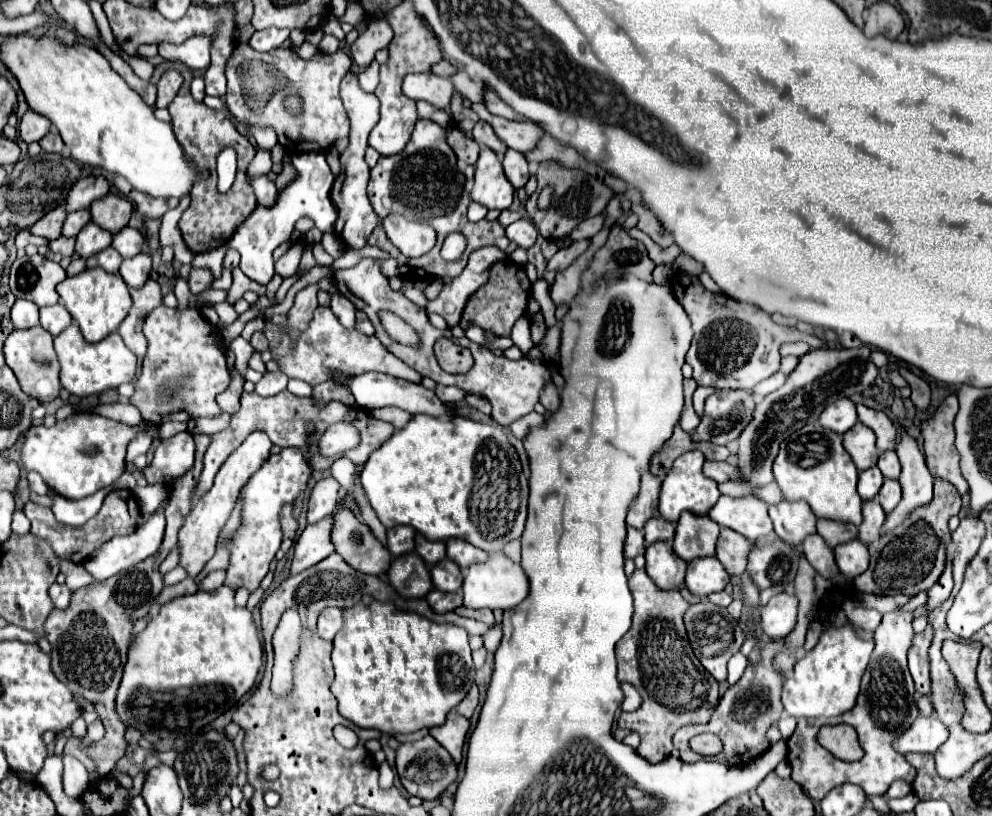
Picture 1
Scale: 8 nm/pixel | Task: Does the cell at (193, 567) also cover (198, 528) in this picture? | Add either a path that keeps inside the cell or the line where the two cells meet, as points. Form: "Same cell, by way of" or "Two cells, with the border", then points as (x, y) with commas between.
Same cell, by way of (188, 546)

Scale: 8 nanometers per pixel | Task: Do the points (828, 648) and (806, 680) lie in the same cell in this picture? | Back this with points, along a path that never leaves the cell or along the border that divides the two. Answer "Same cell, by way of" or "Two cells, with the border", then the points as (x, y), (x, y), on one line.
Same cell, by way of (815, 684)

